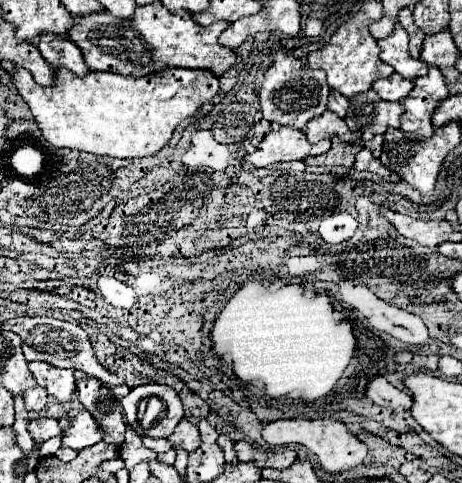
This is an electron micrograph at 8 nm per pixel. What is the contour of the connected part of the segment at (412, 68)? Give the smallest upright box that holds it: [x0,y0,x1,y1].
[379,22,427,80]

